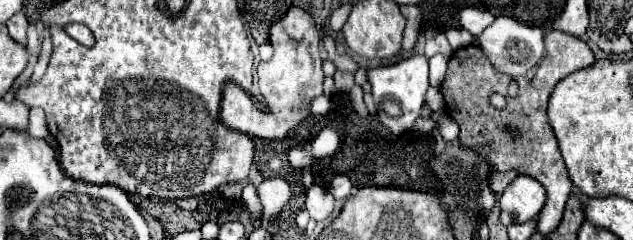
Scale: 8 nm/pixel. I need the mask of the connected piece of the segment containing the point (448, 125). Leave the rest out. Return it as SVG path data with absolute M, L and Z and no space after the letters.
M448 115L444 117L444 121L440 121L440 135L442 135L446 141L458 139L458 125L456 125L456 121L452 121Z

